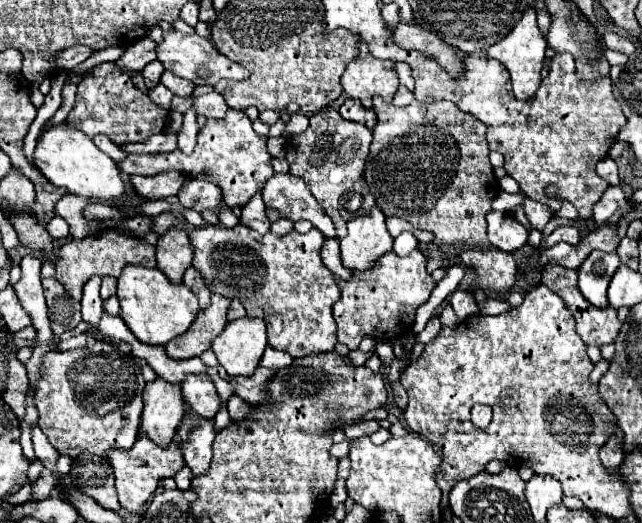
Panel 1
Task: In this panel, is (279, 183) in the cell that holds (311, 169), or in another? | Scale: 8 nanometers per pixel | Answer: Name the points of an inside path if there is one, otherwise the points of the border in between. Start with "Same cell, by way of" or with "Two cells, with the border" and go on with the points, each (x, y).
Two cells, with the border (289, 173), (299, 176), (304, 180), (312, 196), (316, 198), (324, 212), (332, 219), (336, 227), (337, 238)

